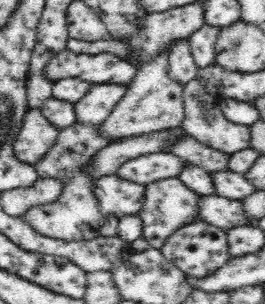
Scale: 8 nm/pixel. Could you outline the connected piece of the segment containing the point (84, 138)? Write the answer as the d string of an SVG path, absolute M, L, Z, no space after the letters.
M78 122L60 129L56 143L45 156L32 166L42 178L59 178L65 182L62 196L52 204L34 206L23 214L23 219L36 231L48 238L61 241L81 241L99 237L103 219L98 200L93 196L94 179L83 170L98 150L109 146L111 142L101 138L98 125L84 125Z

